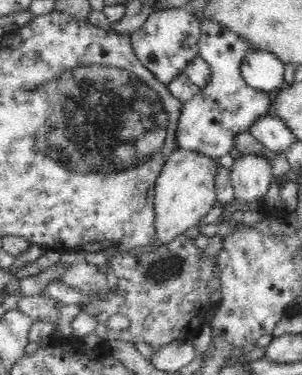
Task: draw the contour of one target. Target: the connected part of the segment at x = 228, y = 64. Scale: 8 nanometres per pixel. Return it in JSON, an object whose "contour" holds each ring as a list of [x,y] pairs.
{"contour":[[[205,19],[200,23],[198,55],[210,66],[211,78],[195,97],[184,102],[178,121],[179,148],[199,151],[214,158],[230,155],[239,133],[245,133],[262,117],[274,115],[273,93],[255,89],[243,78],[242,65],[247,55],[259,51],[243,35],[223,26],[222,22]]]}

